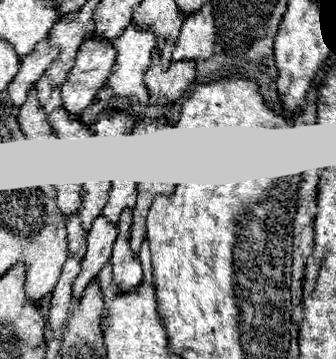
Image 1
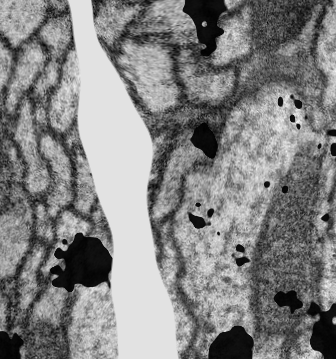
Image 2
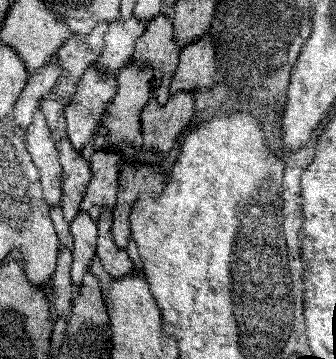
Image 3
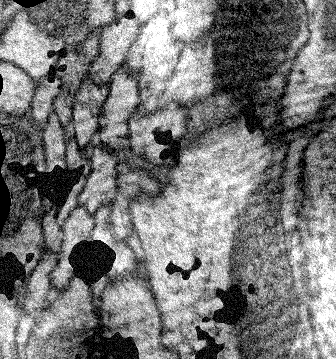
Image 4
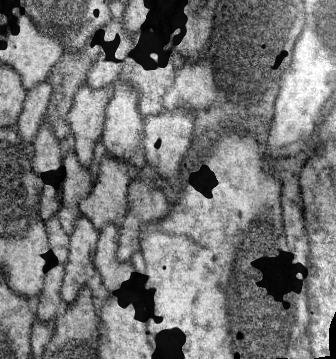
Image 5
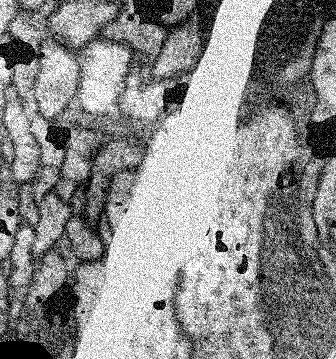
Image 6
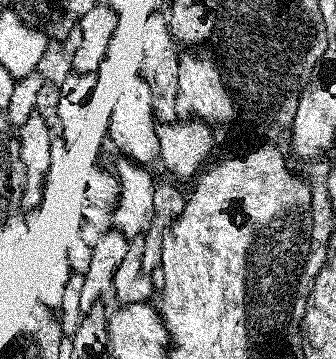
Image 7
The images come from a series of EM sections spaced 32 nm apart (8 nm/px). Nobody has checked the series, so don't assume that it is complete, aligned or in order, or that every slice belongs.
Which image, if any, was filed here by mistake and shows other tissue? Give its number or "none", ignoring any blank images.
none

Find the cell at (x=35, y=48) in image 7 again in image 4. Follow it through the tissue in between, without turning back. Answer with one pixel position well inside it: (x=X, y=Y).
(x=34, y=52)

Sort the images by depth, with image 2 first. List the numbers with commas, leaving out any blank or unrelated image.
2, 6, 1, 3, 4, 7, 5

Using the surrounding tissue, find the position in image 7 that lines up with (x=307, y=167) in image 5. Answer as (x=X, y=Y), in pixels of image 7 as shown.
(x=333, y=177)

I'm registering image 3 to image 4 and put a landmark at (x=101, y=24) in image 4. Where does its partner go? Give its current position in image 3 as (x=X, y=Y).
(x=107, y=21)

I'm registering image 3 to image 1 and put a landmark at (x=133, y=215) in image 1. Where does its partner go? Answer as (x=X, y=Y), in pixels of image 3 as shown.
(x=112, y=210)

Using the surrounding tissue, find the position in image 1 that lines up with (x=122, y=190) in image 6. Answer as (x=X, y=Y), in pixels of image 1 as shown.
(x=161, y=209)

